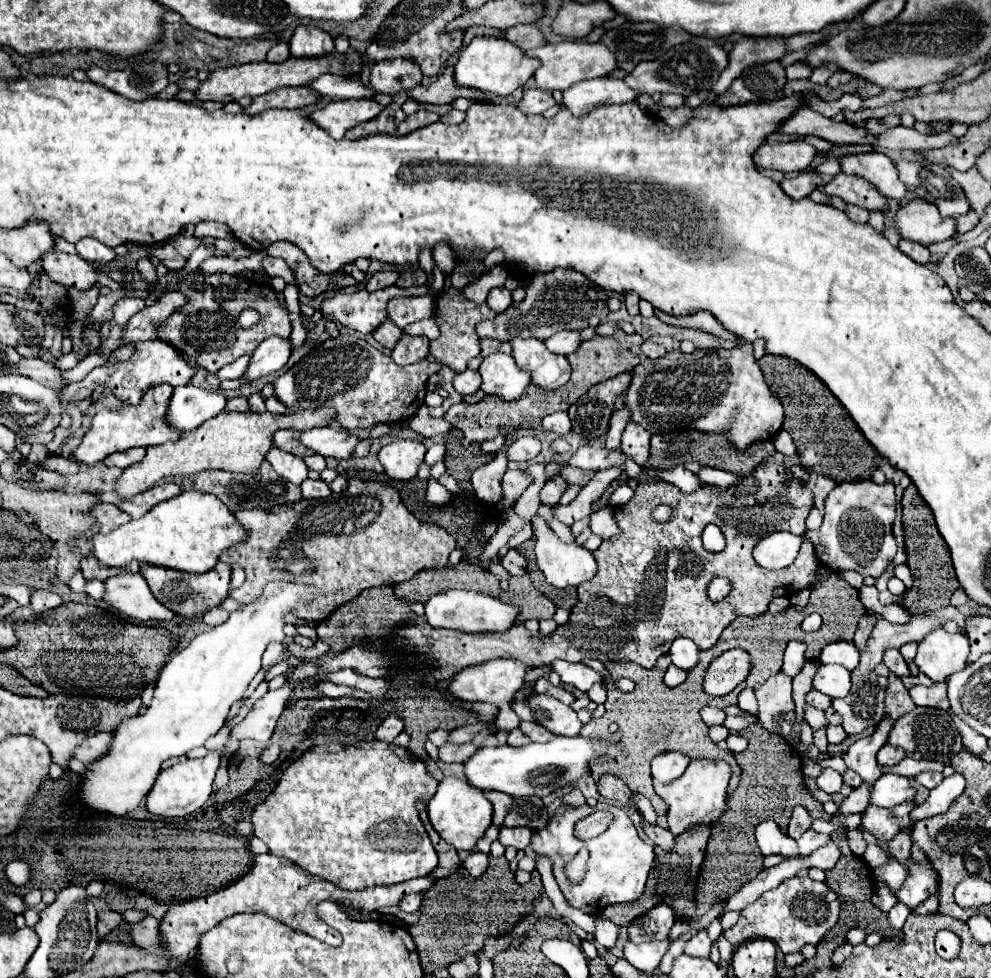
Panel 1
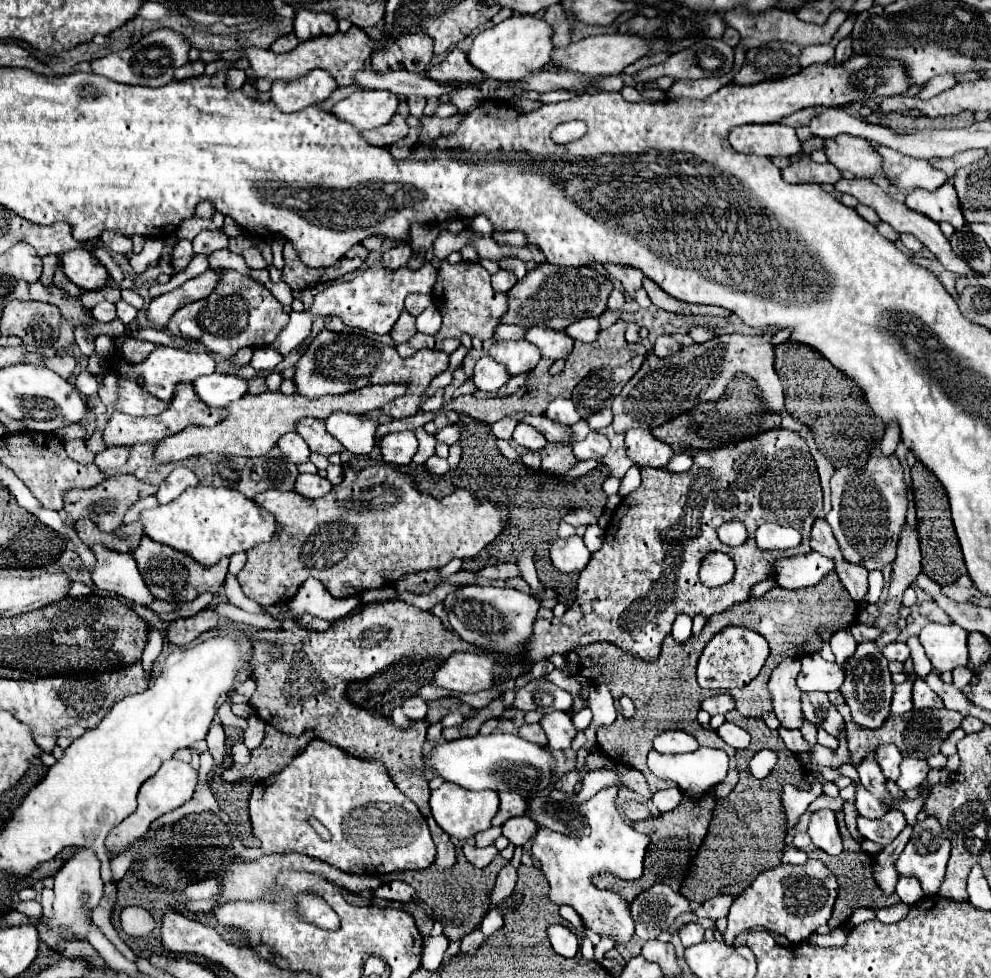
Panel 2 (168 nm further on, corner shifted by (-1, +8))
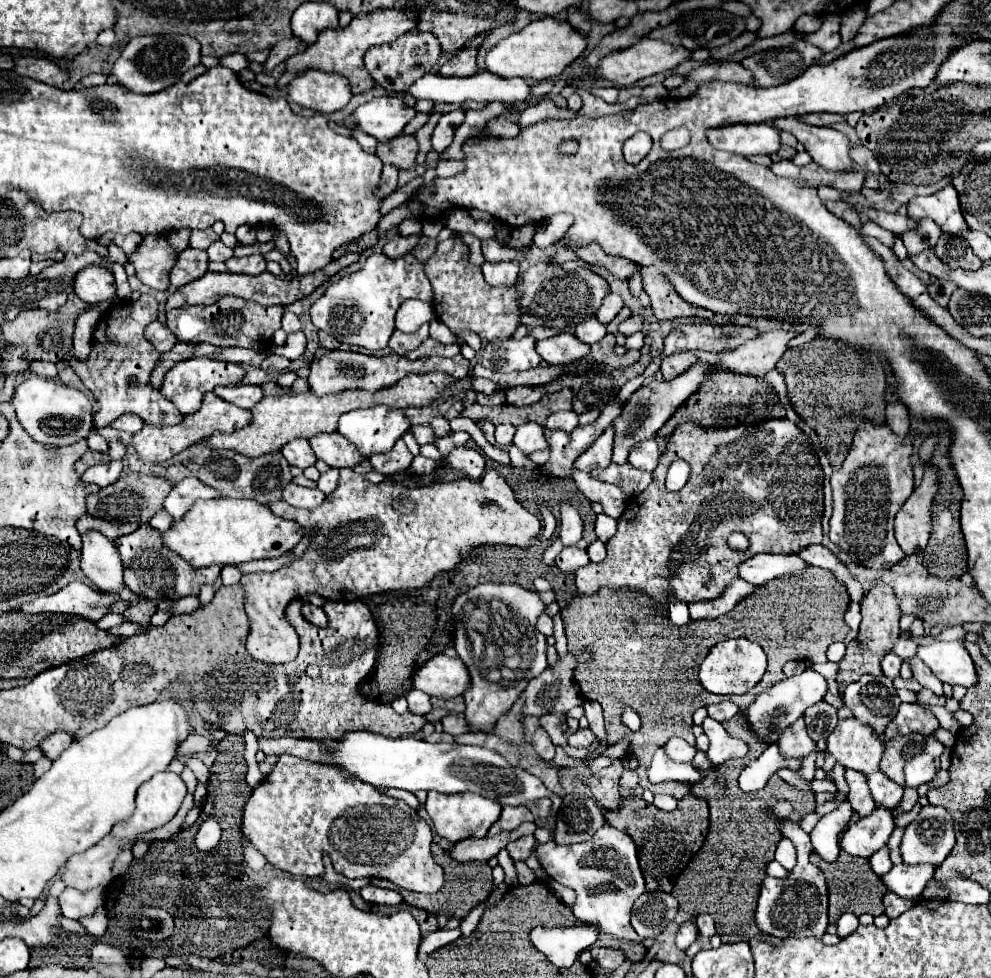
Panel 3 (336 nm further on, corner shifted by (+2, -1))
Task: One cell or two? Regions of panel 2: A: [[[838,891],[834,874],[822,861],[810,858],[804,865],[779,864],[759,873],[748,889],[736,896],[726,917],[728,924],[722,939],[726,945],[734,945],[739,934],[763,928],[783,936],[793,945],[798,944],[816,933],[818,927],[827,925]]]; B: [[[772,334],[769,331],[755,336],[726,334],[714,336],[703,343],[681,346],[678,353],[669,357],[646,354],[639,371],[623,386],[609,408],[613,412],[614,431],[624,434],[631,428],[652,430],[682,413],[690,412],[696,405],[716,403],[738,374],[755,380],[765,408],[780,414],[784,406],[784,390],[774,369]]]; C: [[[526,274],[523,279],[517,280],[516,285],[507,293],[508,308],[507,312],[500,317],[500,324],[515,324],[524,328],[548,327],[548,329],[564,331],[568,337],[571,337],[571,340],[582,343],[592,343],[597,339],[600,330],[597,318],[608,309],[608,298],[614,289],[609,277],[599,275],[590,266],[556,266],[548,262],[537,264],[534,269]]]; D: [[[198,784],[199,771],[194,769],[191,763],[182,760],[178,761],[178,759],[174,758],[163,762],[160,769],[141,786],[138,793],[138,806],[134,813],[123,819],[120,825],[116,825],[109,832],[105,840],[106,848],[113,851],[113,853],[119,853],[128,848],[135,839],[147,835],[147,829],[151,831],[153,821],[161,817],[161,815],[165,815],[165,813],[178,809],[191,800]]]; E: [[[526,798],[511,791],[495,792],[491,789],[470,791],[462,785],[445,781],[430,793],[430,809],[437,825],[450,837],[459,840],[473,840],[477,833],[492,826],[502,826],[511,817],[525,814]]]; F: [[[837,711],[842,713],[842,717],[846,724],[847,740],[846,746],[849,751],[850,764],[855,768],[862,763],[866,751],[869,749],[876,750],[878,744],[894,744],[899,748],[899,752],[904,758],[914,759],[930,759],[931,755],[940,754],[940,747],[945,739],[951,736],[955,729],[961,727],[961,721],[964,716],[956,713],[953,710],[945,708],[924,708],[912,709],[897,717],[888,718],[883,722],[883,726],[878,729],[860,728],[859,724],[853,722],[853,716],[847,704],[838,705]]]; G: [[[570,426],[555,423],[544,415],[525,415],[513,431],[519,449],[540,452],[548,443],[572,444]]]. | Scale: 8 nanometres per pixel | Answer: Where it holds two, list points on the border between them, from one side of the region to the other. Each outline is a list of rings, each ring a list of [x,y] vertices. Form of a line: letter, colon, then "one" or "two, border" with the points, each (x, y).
A: one
B: one
C: two, border (596, 318), (586, 316), (569, 324), (564, 330)
D: one
E: two, border (498, 792), (499, 803), (490, 821), (492, 825)
F: one
G: two, border (519, 422), (530, 424), (536, 428), (548, 442)

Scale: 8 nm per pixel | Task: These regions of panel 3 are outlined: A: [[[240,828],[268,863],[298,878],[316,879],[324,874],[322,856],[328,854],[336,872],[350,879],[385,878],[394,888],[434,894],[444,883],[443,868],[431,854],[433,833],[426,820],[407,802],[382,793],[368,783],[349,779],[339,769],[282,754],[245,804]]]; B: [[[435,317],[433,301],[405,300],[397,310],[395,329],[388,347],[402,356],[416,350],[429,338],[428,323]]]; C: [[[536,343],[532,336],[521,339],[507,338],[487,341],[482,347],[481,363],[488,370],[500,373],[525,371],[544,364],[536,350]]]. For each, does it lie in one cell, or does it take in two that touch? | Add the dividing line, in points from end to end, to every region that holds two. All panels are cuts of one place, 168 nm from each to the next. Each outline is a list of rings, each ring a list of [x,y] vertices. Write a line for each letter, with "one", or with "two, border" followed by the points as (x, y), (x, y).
A: one
B: two, border (427, 323), (422, 324), (411, 332), (395, 329)
C: one

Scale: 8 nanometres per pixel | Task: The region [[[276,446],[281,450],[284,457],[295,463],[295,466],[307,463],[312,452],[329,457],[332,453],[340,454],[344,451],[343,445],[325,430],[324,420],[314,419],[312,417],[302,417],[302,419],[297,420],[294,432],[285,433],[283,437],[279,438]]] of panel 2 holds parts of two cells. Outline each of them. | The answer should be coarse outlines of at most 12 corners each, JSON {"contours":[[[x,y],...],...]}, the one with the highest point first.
{"contours":[[[302,417],[294,432],[312,452],[329,457],[344,451],[324,420]],[[297,432],[285,433],[276,446],[295,466],[312,453]]]}

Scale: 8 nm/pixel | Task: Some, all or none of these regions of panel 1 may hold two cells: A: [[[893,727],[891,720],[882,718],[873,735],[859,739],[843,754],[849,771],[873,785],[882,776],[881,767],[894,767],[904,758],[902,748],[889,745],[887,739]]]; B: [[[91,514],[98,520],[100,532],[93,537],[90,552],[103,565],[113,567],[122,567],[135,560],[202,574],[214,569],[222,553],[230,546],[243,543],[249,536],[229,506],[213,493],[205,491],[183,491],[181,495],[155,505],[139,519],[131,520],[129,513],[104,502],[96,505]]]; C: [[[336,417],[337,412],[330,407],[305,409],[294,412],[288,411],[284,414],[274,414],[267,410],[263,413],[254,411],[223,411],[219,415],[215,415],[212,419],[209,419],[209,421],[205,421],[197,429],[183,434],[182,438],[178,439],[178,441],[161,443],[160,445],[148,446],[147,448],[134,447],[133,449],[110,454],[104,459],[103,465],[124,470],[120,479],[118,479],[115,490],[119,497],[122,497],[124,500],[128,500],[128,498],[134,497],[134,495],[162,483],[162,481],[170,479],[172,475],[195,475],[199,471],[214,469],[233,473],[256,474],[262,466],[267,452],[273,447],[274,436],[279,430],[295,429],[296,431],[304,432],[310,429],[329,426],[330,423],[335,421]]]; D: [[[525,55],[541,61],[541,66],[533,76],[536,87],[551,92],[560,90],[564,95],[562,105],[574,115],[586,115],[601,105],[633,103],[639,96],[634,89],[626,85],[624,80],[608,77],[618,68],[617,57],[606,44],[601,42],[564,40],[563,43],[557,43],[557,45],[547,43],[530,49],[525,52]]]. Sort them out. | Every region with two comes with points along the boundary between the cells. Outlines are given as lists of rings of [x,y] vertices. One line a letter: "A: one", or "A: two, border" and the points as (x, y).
A: two, border (886, 741), (876, 754), (876, 762), (880, 767)
B: two, border (130, 519), (128, 522), (120, 524), (107, 533), (100, 532)
C: two, border (147, 448), (145, 455), (138, 462), (131, 464), (124, 470)
D: two, border (607, 76), (580, 80), (561, 91)

